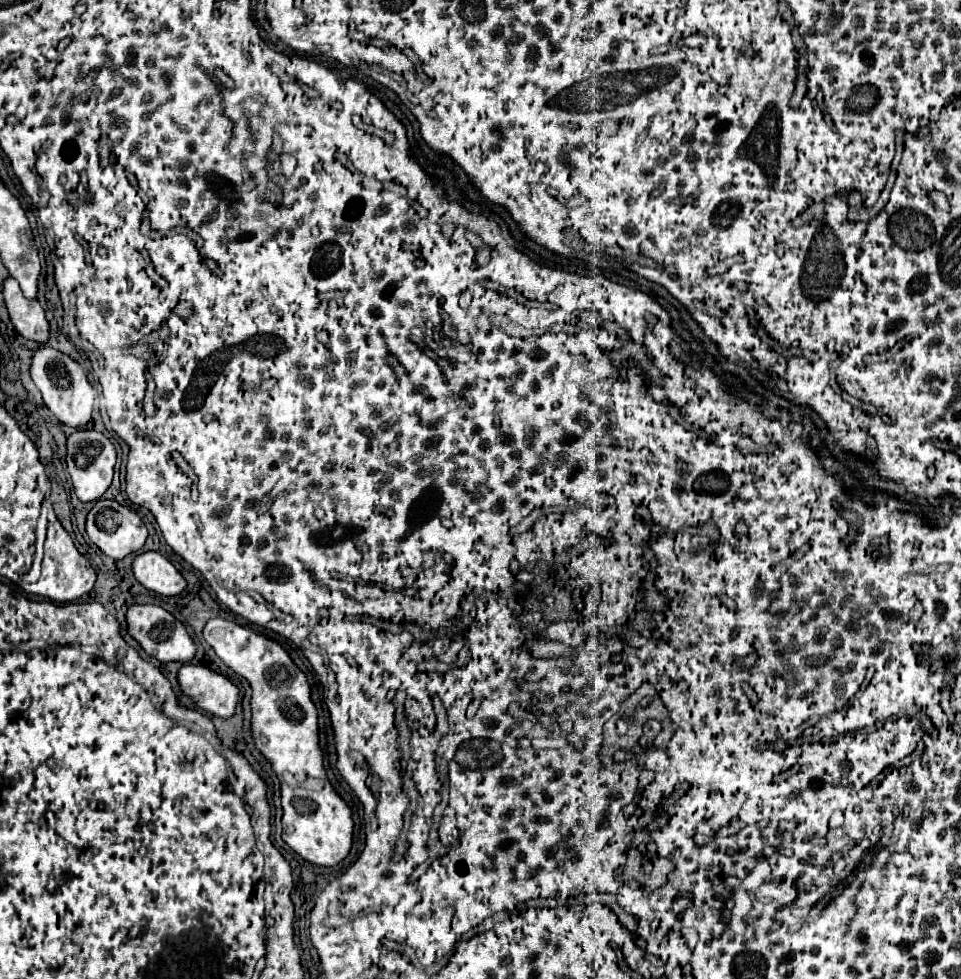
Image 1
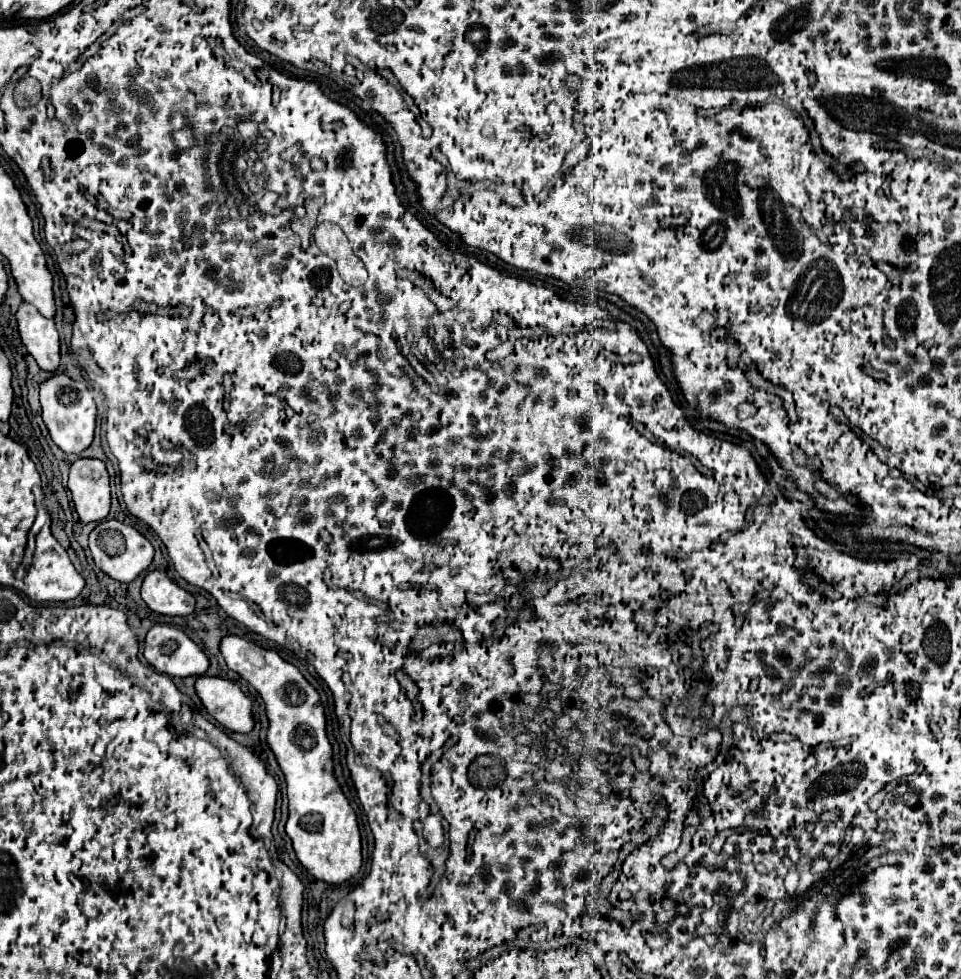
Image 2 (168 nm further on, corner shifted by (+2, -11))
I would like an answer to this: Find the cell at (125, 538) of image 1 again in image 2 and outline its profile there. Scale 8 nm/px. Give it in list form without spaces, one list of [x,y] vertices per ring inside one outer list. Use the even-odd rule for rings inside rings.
[[[103,519],[97,523],[89,535],[89,549],[95,565],[121,583],[131,583],[143,569],[147,569],[155,553],[153,545],[135,527],[123,525],[117,519]]]

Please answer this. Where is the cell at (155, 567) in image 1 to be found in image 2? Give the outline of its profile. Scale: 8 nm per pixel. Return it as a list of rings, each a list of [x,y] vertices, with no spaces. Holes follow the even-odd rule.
[[[151,571],[145,575],[141,597],[149,609],[161,615],[191,615],[195,609],[193,595],[161,571]]]

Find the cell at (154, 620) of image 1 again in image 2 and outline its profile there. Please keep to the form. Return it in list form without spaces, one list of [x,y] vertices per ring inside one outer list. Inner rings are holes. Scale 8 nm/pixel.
[[[155,625],[149,629],[143,657],[153,669],[169,677],[203,675],[209,667],[203,649],[173,625]]]

